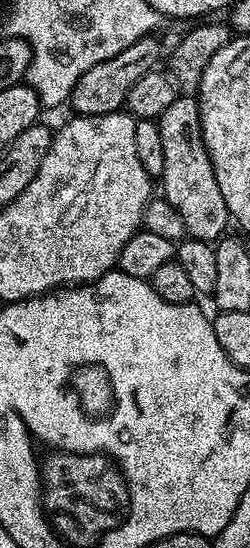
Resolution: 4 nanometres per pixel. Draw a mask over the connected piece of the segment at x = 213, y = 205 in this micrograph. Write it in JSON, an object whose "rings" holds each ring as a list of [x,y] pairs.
{"rings":[[[192,94],[177,95],[176,100],[170,106],[166,106],[164,113],[158,117],[158,123],[166,157],[166,166],[162,177],[162,183],[164,183],[163,199],[168,200],[170,206],[174,206],[174,210],[178,210],[178,214],[182,214],[184,231],[191,239],[207,240],[209,242],[221,239],[229,231],[230,217],[226,206],[226,198],[222,198],[222,186],[218,184],[212,159],[204,141],[204,134],[200,125],[199,99]]]}

